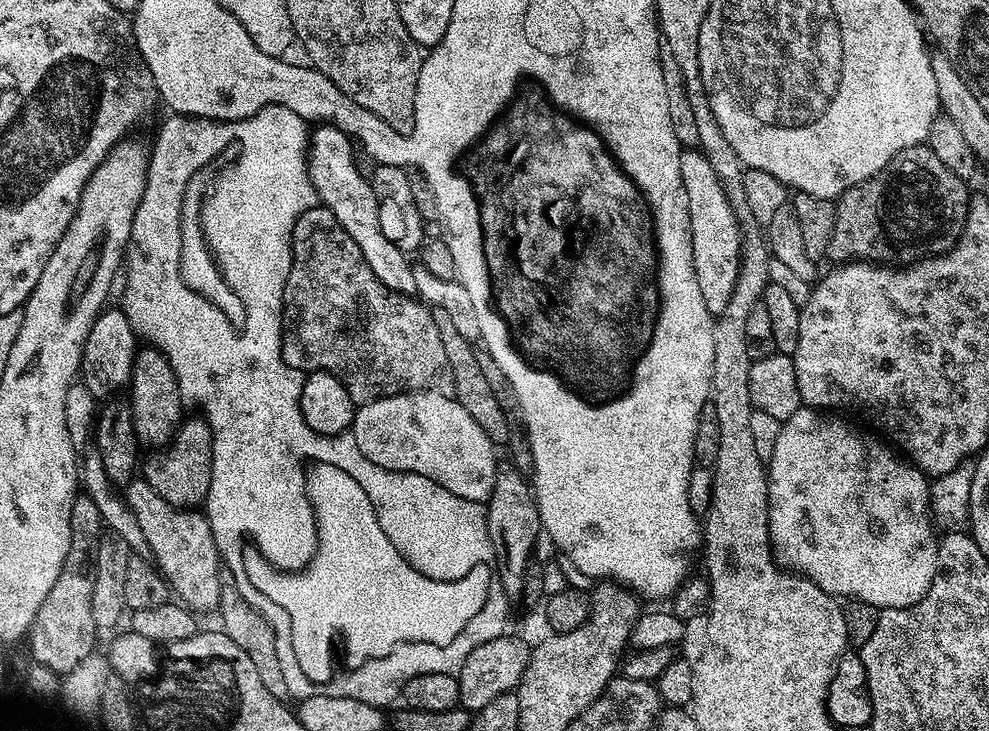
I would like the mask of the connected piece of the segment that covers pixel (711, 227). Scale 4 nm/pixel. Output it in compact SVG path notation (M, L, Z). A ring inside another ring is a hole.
M684 150L680 153L682 162L682 183L686 186L686 198L690 202L690 230L694 238L694 270L698 274L698 286L702 289L702 298L713 314L723 314L734 286L740 280L740 253L742 251L742 233L740 219L734 214L730 198L710 162L710 158L700 150Z

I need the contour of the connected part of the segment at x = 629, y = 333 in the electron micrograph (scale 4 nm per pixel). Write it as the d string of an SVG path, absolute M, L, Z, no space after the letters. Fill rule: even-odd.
M521 91L509 103L496 123L484 133L476 152L476 168L466 172L480 202L480 221L484 234L484 253L488 277L492 280L492 299L500 317L508 324L514 343L529 361L543 366L552 375L560 377L573 392L592 402L615 400L629 387L638 361L652 345L656 319L660 316L660 283L656 281L658 253L656 229L652 223L652 209L640 188L620 169L604 139L595 128L579 121L575 115L556 107L543 91ZM545 280L552 289L544 292L540 283Z

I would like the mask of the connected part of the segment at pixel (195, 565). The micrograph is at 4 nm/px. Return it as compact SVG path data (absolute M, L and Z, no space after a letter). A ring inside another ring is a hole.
M143 478L133 479L127 485L126 499L134 518L138 518L138 524L147 536L149 549L153 555L155 552L158 556L156 560L165 579L174 587L175 595L187 607L200 614L210 611L211 608L219 609L225 595L224 584L220 581L222 553L216 547L216 539L207 515L200 510L176 508Z

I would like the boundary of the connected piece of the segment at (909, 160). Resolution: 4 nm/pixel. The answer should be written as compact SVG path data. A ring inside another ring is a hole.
M927 143L902 150L876 176L858 186L850 186L835 201L834 238L828 256L836 262L875 262L885 266L918 264L929 256L949 252L960 240L968 218L969 185L938 159Z

